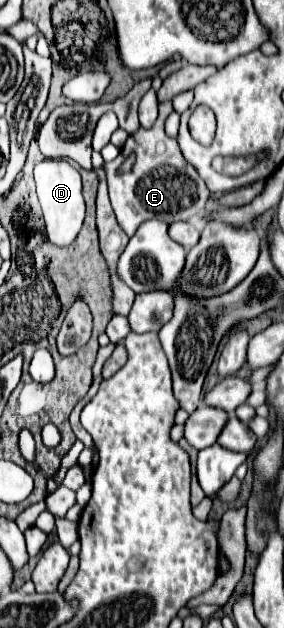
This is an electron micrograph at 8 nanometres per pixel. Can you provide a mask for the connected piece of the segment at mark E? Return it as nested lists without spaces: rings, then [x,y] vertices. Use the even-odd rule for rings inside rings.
[[[160,102],[160,114],[152,128],[138,128],[132,132],[122,146],[116,160],[106,162],[102,168],[108,178],[108,194],[116,214],[118,224],[128,236],[134,236],[136,228],[144,220],[166,220],[168,224],[178,220],[194,220],[204,212],[206,202],[210,198],[208,186],[200,182],[196,170],[184,160],[178,144],[174,138],[168,138],[164,132],[164,120],[172,112],[172,102]],[[128,154],[136,154],[136,164],[126,174],[116,174],[118,166],[126,160]]]

